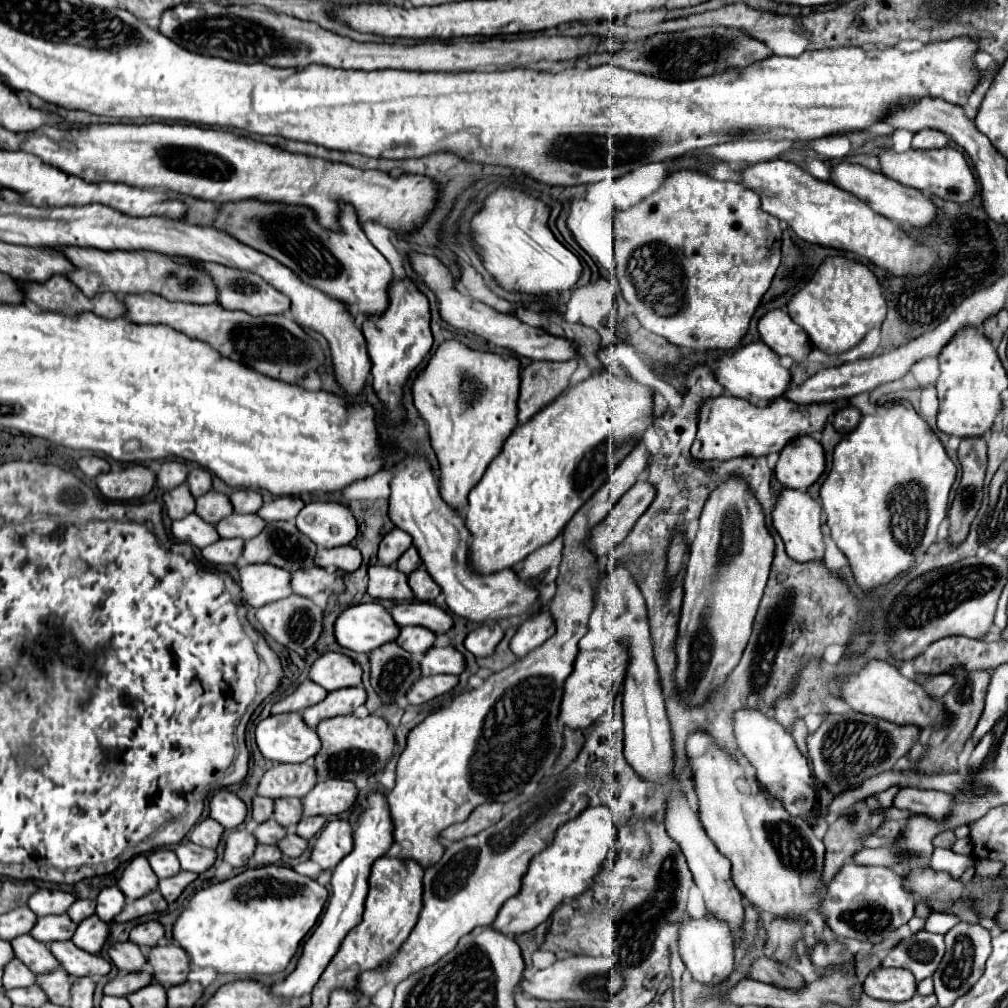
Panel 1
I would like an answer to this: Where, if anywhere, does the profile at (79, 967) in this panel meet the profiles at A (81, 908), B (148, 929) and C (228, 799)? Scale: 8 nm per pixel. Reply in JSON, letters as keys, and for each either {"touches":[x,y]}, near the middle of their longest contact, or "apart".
{"A":"apart","B":"apart","C":"apart"}

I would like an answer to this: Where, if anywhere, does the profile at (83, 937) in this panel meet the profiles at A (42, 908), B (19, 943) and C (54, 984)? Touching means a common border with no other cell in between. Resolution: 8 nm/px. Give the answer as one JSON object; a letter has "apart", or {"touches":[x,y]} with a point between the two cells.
{"A":"apart","B":"apart","C":"apart"}

